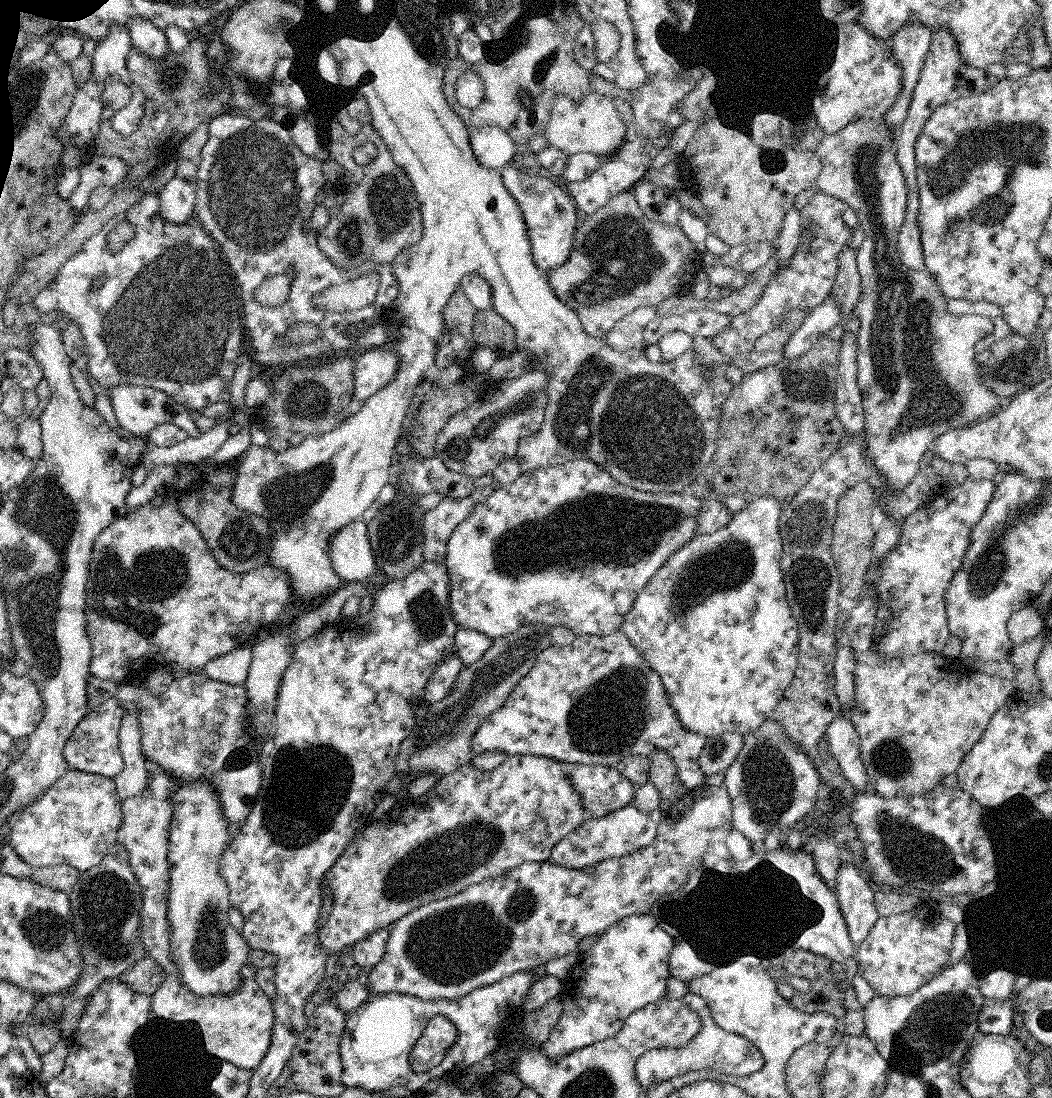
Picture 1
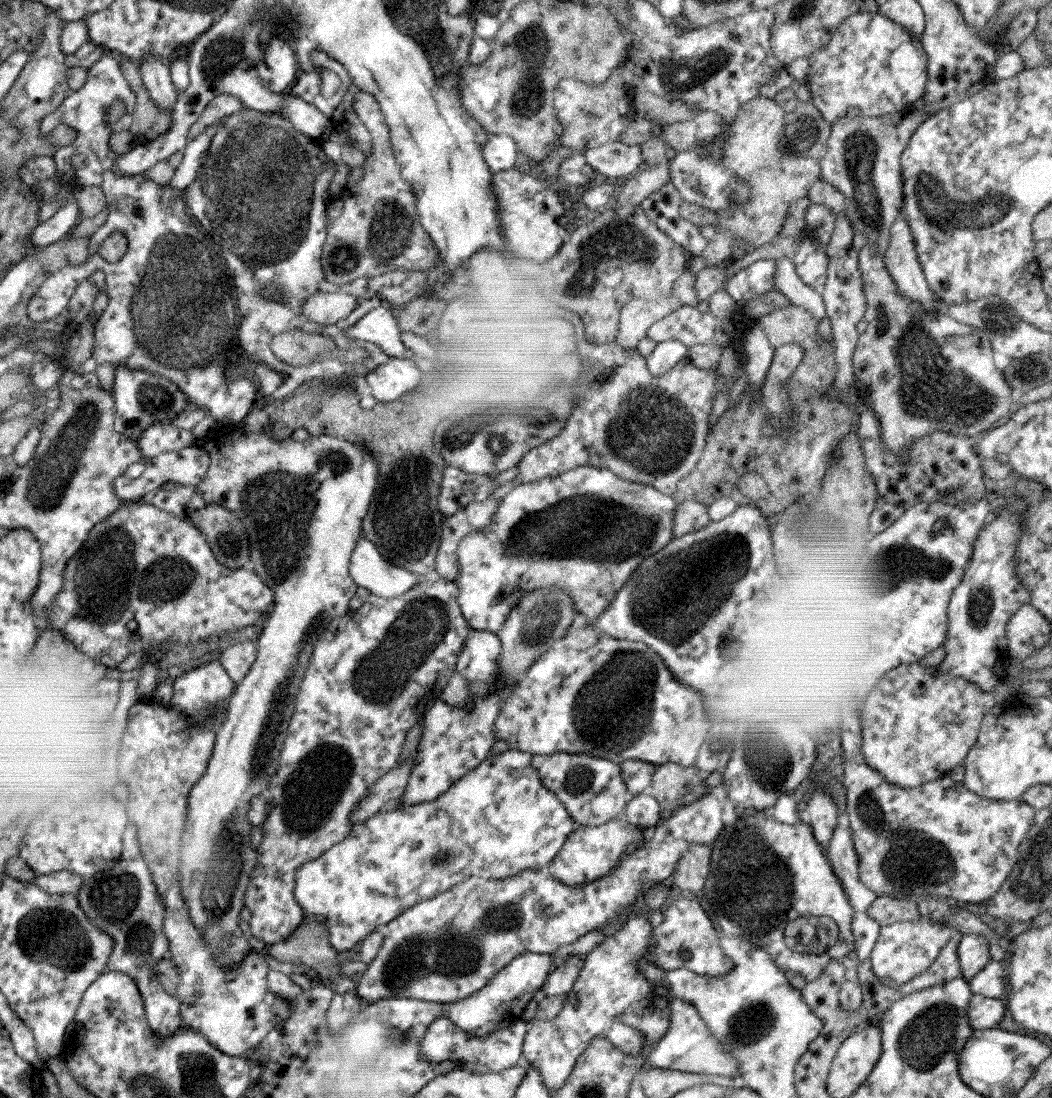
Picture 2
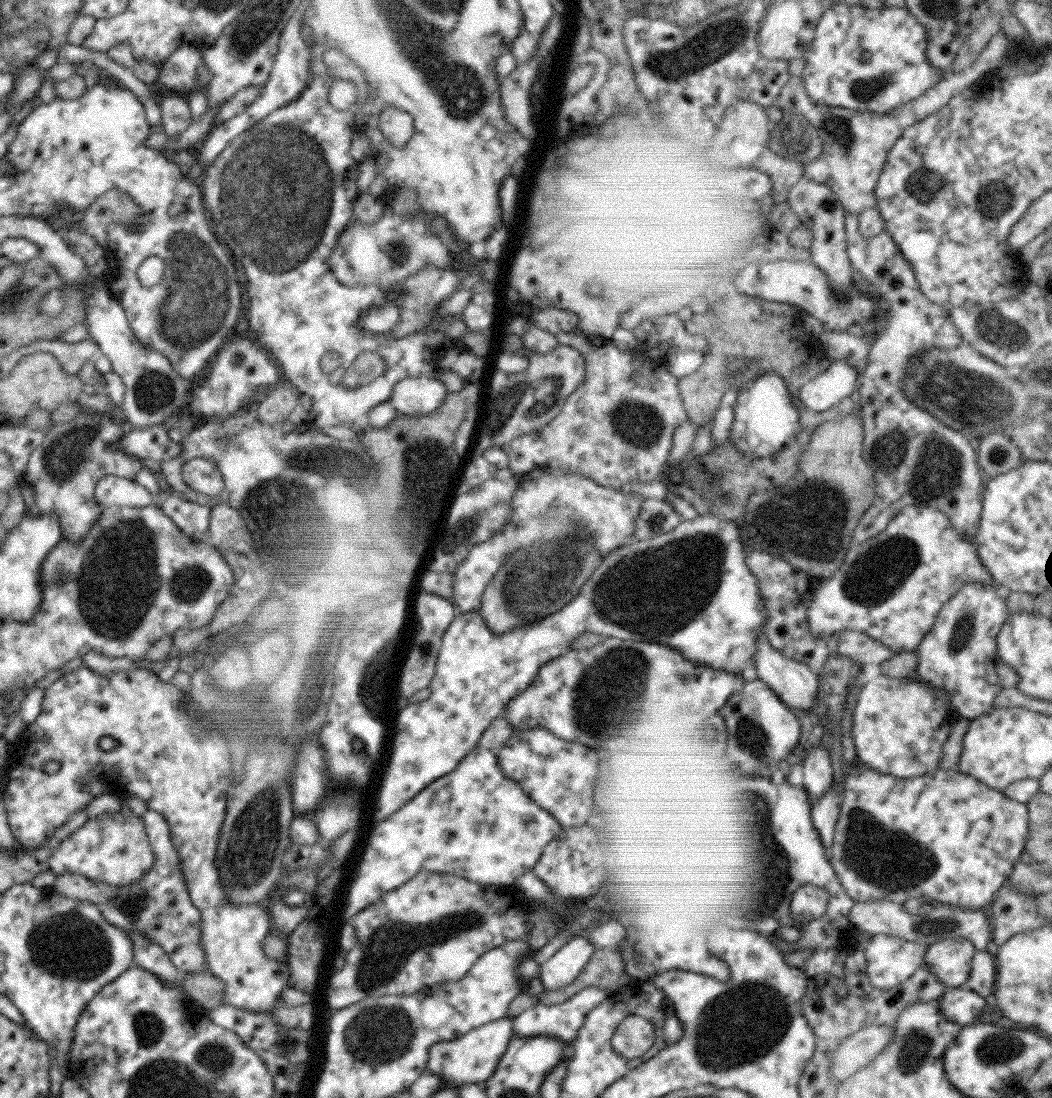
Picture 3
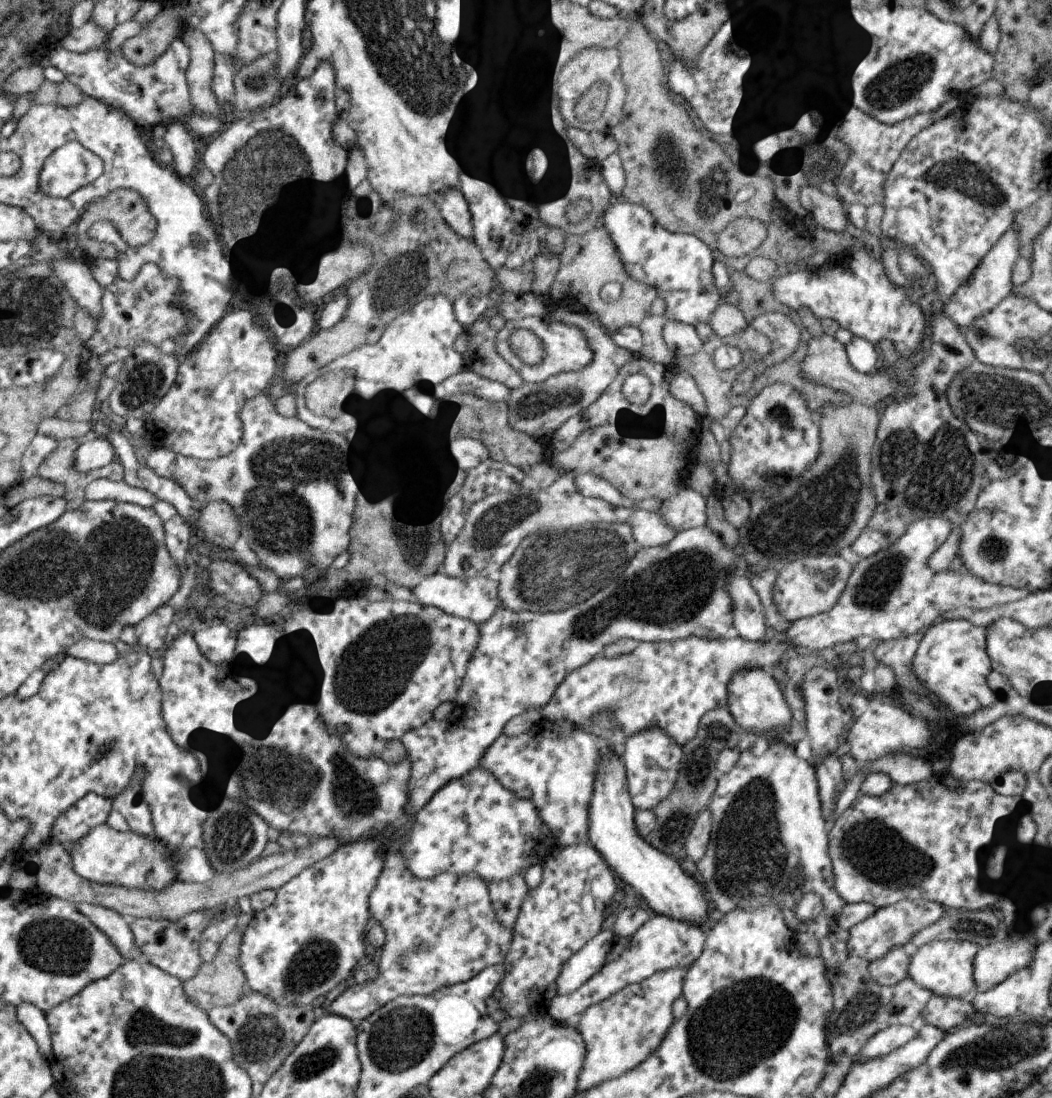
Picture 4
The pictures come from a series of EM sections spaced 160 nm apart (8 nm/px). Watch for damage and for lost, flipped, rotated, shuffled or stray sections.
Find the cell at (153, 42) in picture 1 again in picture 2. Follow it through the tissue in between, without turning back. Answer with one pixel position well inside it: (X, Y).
(155, 74)

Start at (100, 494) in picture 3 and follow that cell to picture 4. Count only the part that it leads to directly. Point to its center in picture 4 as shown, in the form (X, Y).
(103, 489)

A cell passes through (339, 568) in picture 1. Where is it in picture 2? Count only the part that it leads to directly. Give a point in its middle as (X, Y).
(369, 570)

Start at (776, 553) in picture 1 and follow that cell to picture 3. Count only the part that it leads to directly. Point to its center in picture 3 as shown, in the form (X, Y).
(690, 590)

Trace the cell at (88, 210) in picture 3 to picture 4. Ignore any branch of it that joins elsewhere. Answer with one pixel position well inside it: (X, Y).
(127, 210)

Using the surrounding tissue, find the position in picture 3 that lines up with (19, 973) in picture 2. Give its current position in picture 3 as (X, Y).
(29, 976)

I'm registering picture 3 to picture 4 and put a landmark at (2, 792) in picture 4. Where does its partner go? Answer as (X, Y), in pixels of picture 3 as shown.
(15, 795)

